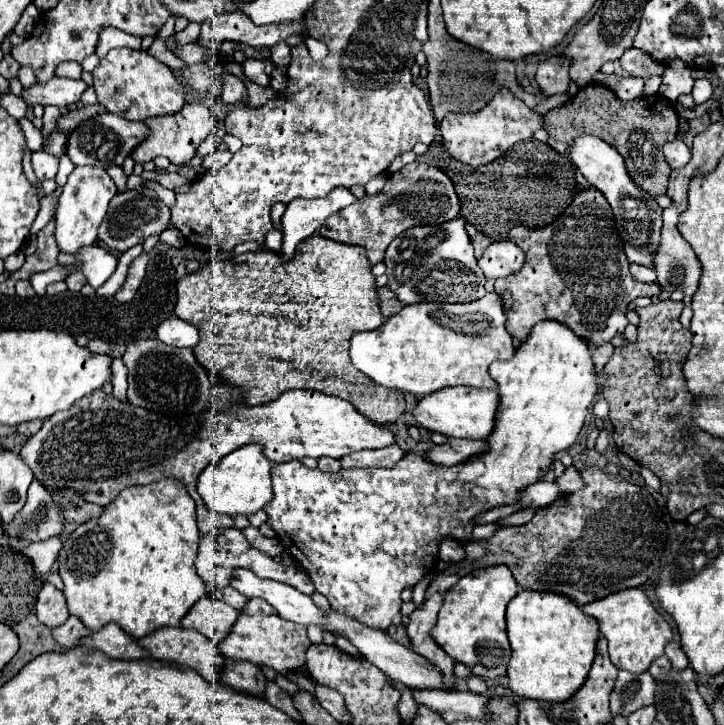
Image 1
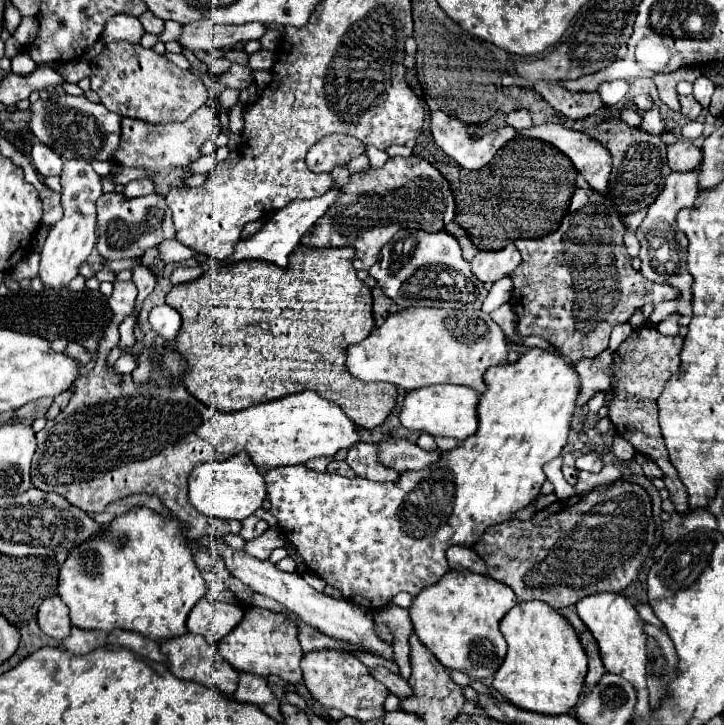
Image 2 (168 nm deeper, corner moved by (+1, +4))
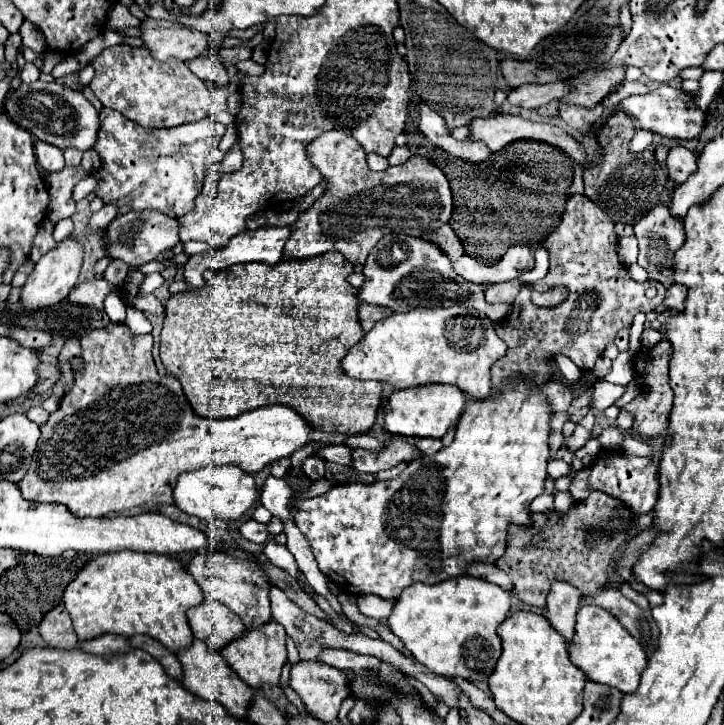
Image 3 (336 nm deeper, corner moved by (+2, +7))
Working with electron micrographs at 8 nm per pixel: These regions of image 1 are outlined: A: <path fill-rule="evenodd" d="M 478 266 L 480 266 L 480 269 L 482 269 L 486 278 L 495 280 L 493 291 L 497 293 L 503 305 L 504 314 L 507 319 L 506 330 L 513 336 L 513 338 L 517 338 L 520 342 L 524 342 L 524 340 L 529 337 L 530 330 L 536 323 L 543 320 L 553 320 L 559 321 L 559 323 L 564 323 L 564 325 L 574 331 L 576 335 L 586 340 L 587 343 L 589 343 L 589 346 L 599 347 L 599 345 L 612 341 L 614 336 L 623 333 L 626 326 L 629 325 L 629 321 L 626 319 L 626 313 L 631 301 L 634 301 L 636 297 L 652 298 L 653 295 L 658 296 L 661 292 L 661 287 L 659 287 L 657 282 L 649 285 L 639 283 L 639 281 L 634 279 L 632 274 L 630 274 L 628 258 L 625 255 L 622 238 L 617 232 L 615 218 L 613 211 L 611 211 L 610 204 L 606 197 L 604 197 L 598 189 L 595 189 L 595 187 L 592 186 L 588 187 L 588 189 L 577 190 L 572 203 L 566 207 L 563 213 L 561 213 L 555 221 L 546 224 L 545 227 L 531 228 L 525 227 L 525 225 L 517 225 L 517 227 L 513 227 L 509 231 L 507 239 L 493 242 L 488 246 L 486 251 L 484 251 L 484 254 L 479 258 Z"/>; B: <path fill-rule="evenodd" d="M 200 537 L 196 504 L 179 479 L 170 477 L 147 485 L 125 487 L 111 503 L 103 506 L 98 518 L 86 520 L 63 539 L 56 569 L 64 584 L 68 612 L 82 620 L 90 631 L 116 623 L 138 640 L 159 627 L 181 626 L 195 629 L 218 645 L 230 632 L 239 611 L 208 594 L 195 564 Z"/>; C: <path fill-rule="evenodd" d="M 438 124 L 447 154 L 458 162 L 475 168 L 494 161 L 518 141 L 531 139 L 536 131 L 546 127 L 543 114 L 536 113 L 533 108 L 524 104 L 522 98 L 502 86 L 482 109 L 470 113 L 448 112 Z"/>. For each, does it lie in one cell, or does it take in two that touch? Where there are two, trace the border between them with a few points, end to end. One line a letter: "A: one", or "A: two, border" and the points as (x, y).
A: two, border (507, 239), (509, 238), (515, 242), (524, 251), (525, 261), (516, 272), (495, 280)
B: two, border (207, 593), (181, 617), (179, 625)
C: one

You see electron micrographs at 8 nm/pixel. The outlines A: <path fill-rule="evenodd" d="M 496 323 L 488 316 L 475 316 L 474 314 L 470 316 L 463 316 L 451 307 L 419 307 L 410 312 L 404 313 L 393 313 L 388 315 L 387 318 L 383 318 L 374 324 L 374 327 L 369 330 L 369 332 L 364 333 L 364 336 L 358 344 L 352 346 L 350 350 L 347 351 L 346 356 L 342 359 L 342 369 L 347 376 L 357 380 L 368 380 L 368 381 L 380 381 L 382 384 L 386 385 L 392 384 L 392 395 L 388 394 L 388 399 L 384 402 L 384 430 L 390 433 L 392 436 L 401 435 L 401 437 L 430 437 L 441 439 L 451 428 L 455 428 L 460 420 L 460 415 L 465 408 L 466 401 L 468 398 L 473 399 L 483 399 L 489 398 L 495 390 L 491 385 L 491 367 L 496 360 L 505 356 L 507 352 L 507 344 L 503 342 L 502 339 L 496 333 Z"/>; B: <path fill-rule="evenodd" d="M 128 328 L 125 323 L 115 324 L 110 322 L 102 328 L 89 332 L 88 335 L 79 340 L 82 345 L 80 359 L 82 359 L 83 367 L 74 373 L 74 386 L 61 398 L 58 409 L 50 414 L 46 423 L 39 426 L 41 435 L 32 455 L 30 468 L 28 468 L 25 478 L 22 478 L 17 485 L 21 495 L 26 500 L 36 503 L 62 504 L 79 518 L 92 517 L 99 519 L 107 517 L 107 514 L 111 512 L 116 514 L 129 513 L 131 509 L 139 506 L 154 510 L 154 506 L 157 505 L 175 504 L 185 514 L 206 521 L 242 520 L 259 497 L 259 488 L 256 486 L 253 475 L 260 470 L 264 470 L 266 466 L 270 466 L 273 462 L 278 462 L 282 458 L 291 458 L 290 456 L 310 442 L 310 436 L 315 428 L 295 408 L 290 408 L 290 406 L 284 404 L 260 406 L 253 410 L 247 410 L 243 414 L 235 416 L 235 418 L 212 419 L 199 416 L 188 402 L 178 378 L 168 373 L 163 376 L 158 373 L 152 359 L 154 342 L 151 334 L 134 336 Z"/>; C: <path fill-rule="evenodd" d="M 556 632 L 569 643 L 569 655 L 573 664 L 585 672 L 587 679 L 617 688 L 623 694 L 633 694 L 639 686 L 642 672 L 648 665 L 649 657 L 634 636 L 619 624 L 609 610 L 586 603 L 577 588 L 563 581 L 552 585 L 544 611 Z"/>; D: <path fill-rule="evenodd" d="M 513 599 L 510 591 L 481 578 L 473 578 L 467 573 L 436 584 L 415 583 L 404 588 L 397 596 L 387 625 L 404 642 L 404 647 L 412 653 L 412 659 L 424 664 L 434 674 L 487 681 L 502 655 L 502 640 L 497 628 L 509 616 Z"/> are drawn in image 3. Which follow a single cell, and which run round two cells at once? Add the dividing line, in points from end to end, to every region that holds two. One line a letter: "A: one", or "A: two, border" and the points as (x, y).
A: two, border (392, 390), (417, 386), (423, 383), (440, 382), (457, 386), (468, 397)
B: two, border (252, 475), (233, 463), (184, 471), (173, 487), (175, 503)
C: two, border (583, 599), (574, 614), (574, 633), (570, 642)
D: one

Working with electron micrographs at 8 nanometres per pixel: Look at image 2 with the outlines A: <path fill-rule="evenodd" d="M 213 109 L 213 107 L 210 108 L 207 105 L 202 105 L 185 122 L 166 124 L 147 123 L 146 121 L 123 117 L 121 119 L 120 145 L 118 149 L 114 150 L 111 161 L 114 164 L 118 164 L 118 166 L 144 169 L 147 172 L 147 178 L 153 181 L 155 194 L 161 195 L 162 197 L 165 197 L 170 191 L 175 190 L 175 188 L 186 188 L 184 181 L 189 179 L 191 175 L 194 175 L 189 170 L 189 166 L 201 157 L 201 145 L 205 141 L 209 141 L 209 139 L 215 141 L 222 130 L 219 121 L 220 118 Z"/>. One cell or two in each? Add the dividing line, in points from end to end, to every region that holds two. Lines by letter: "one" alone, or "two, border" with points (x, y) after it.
A: one

